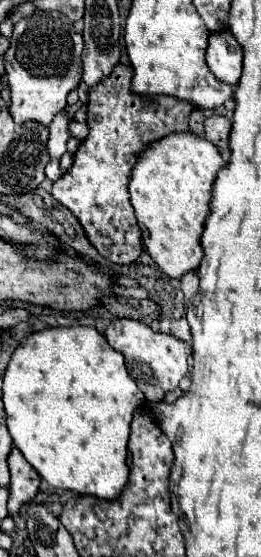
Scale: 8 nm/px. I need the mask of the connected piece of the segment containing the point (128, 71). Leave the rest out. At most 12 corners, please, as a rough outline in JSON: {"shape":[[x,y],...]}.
{"shape":[[118,64],[88,92],[90,134],[52,196],[114,264],[144,244],[128,182],[192,108],[130,92]]}

